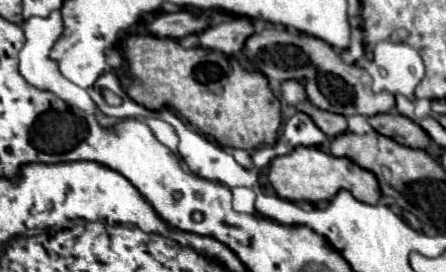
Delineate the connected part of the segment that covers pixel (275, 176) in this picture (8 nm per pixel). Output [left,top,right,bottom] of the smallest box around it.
[269,147,381,205]

